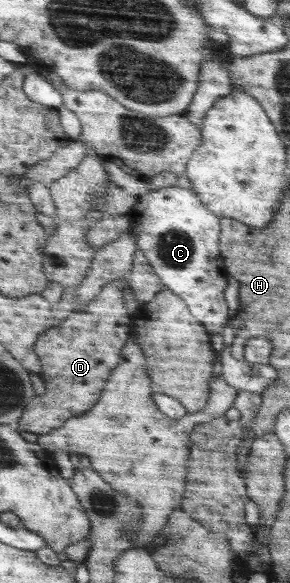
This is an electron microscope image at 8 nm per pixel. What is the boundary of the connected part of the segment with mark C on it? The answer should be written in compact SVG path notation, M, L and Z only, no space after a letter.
M164 187L139 196L139 201L128 212L130 233L137 248L145 255L167 292L173 292L184 300L192 316L204 325L210 337L214 332L222 334L230 319L224 289L228 271L219 249L221 217L212 214L190 188Z

